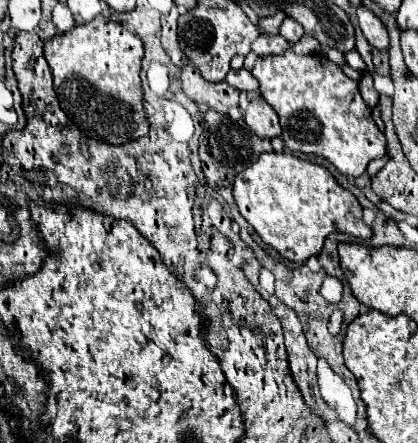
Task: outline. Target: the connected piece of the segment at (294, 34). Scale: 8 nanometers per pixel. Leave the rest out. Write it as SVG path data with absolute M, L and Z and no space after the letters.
M286 16L284 22L282 22L282 26L280 26L280 36L284 36L290 42L298 42L302 38L302 34L304 34L302 26L294 18Z

